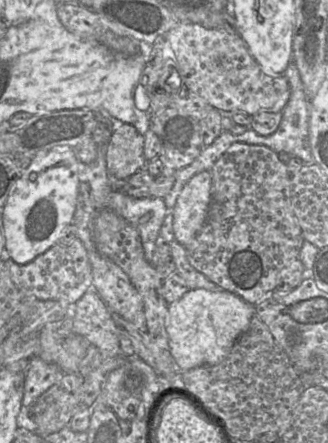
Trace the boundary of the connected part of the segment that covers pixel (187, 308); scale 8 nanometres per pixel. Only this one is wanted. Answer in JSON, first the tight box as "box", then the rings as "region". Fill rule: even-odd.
{"box":[167,289,255,372],"region":[[[190,289],[179,300],[169,304],[167,334],[169,350],[180,372],[217,365],[227,358],[238,338],[248,330],[255,315],[255,305],[222,290]]]}

